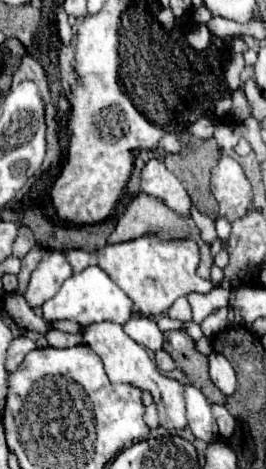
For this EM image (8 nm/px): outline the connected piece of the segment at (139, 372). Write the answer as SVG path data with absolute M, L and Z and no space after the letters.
M102 321L102 323L90 323L90 325L82 325L82 341L84 345L88 345L94 353L100 355L104 367L106 367L106 375L112 383L130 383L130 385L140 385L142 391L150 391L156 405L158 405L158 415L160 415L160 425L164 429L184 429L186 417L184 417L184 397L180 393L182 383L178 383L176 379L166 377L164 373L158 371L158 367L154 365L154 361L148 357L146 349L142 345L138 345L132 337L128 337L122 329L122 325L118 323L110 323L110 321Z

